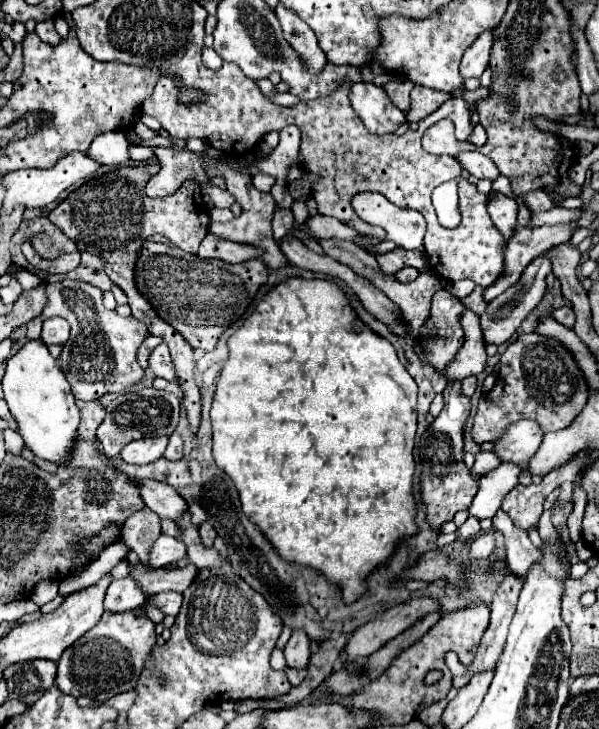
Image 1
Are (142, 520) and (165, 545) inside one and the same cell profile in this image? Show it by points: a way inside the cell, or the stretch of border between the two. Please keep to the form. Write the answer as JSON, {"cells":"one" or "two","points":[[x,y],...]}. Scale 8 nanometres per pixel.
{"cells":"two","points":[[152,569],[152,566],[150,565],[150,563],[148,563],[150,551],[153,547],[153,544],[155,543],[155,540],[162,534]]}

